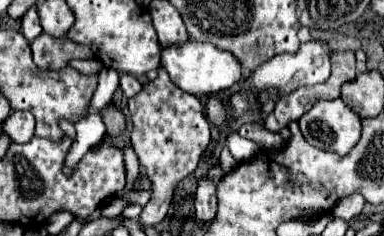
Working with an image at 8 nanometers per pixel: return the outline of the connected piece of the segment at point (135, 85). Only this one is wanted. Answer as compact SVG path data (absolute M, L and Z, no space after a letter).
M121 75L121 89L123 89L123 95L127 97L127 99L131 99L131 97L135 97L139 91L141 91L141 81L137 79L137 77L133 77L133 75Z

